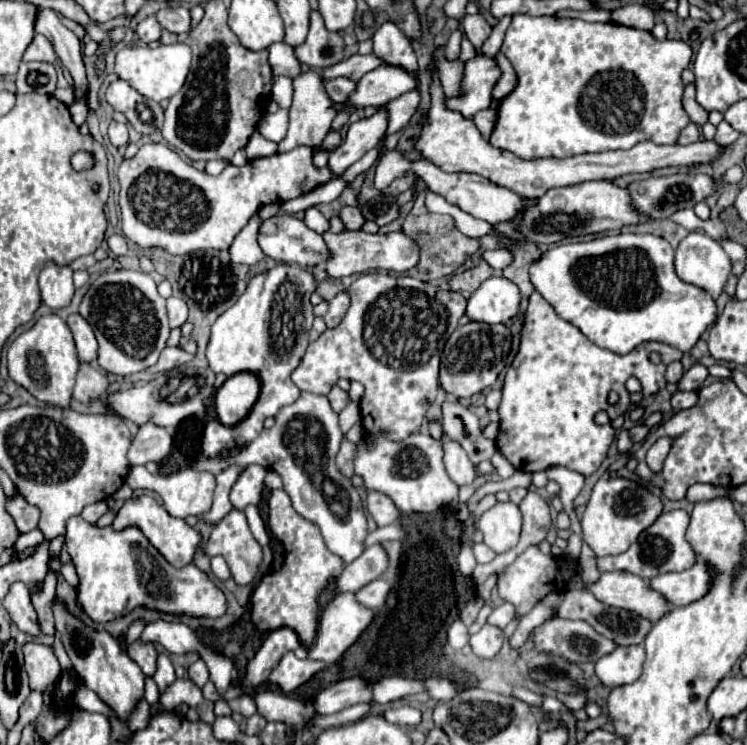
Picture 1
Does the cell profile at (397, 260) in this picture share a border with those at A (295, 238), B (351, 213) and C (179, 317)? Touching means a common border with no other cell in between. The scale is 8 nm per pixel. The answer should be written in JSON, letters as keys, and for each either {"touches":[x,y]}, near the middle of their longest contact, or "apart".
{"A":{"touches":[327,249]},"B":{"touches":[354,230]},"C":"apart"}

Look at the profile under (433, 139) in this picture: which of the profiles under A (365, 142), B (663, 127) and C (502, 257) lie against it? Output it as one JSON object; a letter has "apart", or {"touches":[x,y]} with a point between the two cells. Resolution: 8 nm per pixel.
{"A":"apart","B":{"touches":[576,154]},"C":"apart"}

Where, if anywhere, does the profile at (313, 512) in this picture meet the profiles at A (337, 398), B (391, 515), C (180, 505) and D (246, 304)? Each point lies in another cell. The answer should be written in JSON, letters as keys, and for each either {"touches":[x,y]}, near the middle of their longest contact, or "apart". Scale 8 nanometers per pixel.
{"A":{"touches":[330,405]},"B":{"touches":[365,508]},"C":{"touches":[205,469]},"D":{"touches":[286,405]}}

